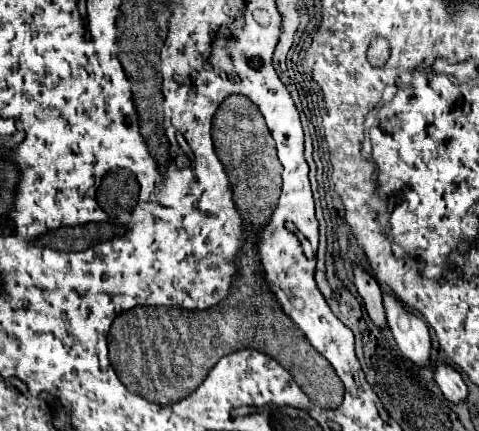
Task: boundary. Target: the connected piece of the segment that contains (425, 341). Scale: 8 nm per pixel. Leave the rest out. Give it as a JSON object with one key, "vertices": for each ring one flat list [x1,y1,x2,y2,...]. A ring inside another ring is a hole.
{"vertices":[[383,294,383,304,387,312,387,324,393,338,405,358,409,358,419,368,431,366,431,338,427,324,409,312,395,296]]}

